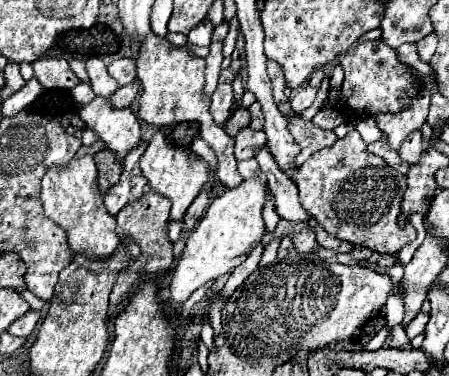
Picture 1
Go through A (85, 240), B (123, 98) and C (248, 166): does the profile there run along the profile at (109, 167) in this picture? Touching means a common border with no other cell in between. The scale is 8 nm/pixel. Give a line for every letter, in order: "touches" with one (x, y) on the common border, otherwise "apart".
A: touches (97, 175)
B: apart
C: apart

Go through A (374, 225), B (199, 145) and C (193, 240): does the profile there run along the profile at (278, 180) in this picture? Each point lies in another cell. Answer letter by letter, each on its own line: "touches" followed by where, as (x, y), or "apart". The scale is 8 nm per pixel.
A: touches (300, 201)
B: apart
C: touches (264, 176)

